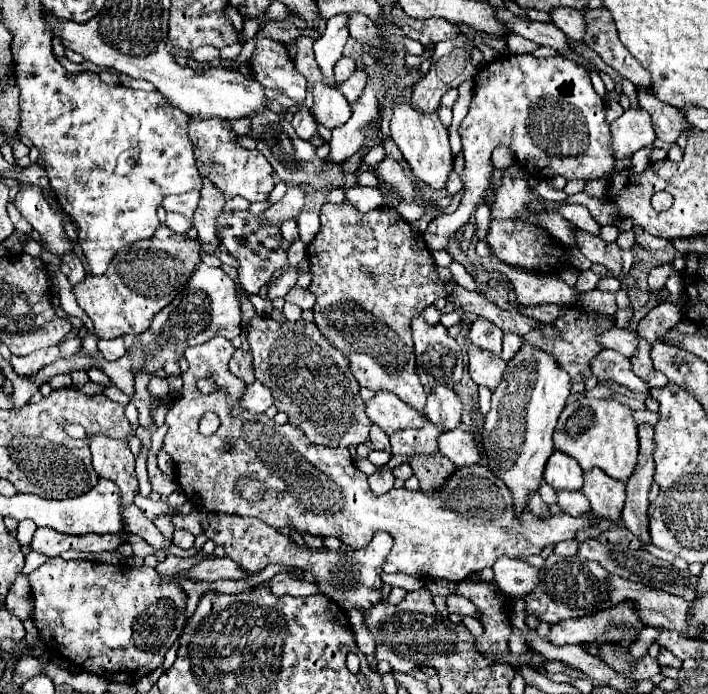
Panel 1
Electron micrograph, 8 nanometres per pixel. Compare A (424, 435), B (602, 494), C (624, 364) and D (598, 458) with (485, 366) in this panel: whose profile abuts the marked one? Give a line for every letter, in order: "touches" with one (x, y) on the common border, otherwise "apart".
A: apart
B: apart
C: apart
D: apart

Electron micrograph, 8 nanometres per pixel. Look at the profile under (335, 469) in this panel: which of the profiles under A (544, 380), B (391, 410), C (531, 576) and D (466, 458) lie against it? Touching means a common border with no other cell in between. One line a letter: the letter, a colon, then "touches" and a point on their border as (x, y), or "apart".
A: touches (507, 489)
B: apart
C: touches (506, 556)
D: touches (470, 464)

